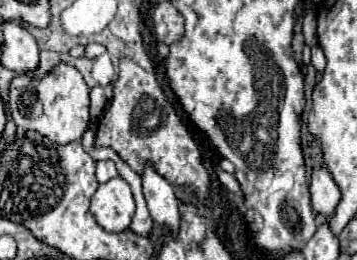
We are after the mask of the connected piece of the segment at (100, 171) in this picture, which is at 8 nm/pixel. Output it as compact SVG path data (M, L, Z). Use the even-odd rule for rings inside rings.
M101 160L101 162L97 162L95 176L97 176L97 182L99 182L99 184L103 184L103 182L107 182L107 180L111 180L111 178L117 178L119 172L117 172L117 168L115 168L115 162L113 162L113 160Z

